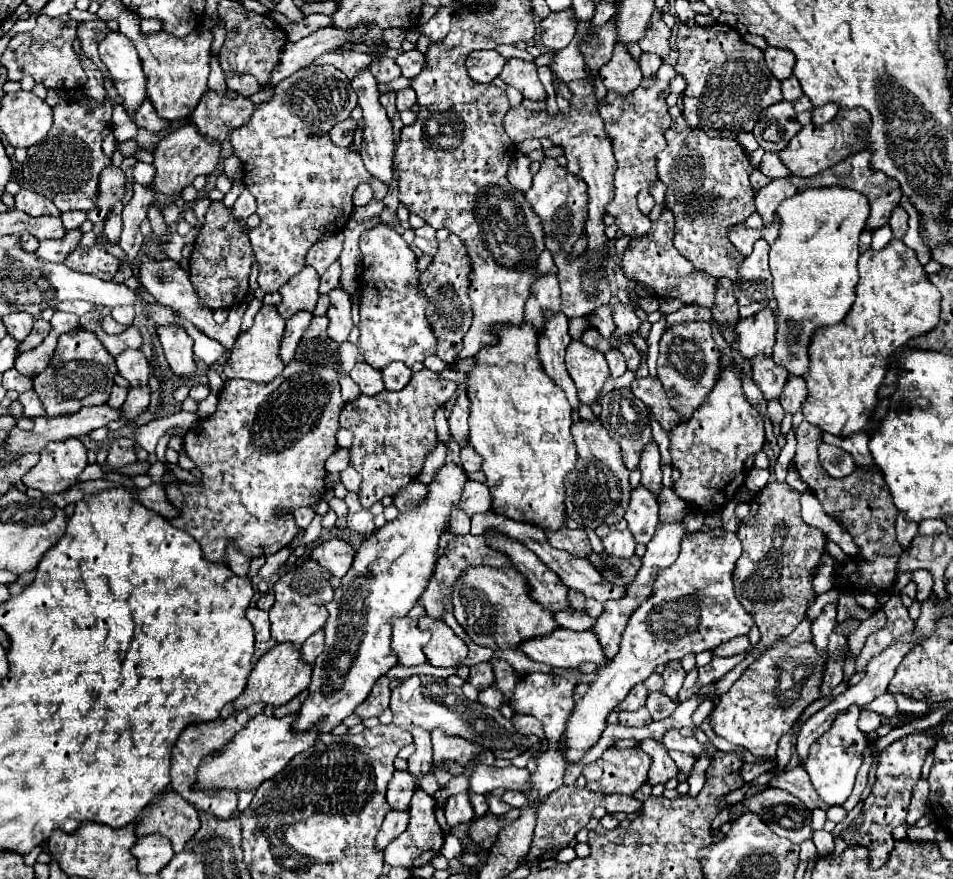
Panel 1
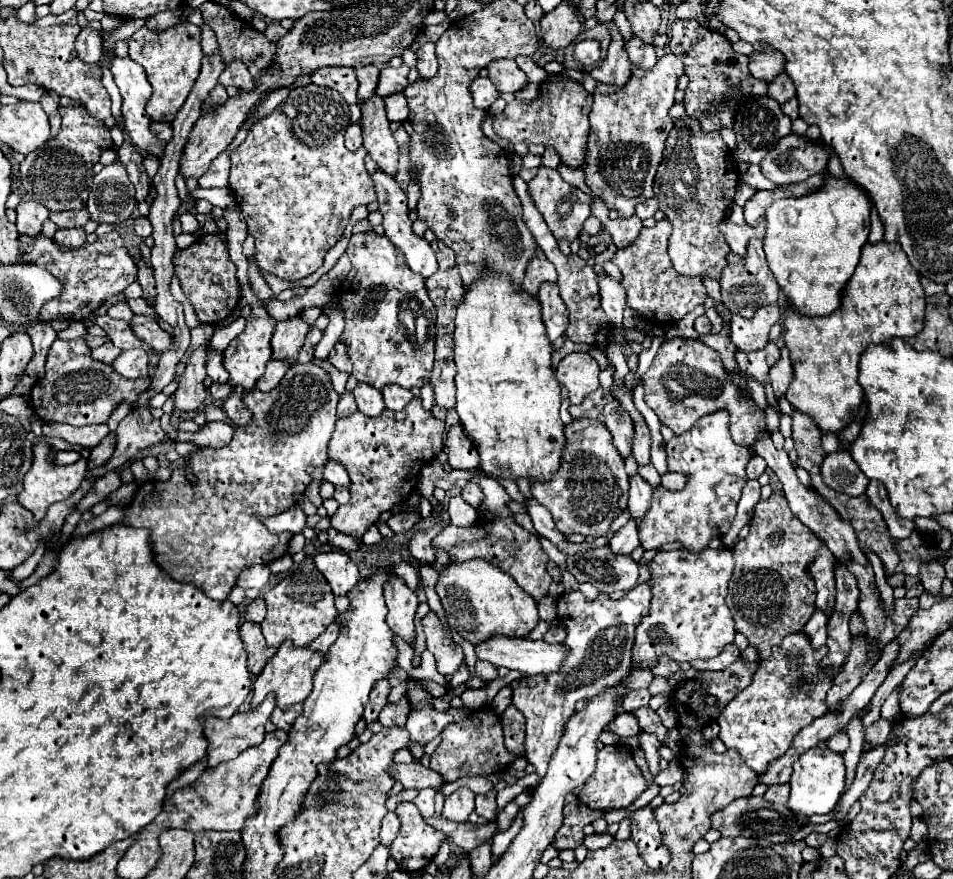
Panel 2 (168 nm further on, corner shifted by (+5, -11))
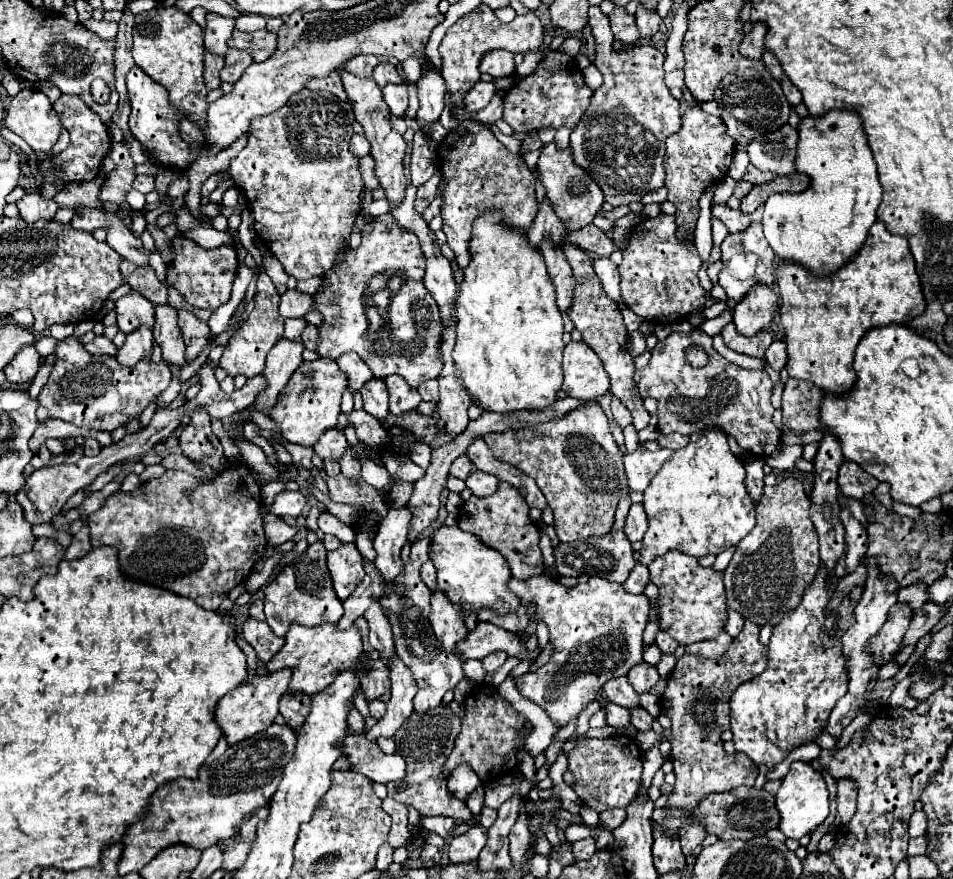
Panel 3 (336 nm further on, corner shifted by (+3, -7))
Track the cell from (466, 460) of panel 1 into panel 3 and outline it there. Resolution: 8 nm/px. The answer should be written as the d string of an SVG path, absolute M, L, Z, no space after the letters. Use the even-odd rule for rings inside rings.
M498 483L496 493L484 499L468 499L460 509L460 521L458 527L462 531L474 533L484 545L496 549L504 555L504 559L510 565L512 577L534 577L542 575L542 551L540 551L540 531L538 525L532 523L528 517L528 505L520 497L520 493L506 483Z

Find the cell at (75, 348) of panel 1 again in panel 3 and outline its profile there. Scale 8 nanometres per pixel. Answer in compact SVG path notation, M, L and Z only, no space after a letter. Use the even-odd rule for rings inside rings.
M92 321L78 323L74 335L62 339L56 345L56 361L48 383L38 395L38 401L54 419L74 423L76 427L114 431L116 427L122 427L130 417L140 415L148 407L148 403L168 387L172 375L164 361L140 361L136 367L124 367L114 357L96 357L86 353L80 337L88 333L92 325Z

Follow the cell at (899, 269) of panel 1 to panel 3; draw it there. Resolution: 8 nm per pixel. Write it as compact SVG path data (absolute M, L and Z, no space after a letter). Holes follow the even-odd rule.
M882 221L870 227L866 243L854 261L830 277L816 279L810 271L792 261L780 261L776 277L782 299L780 317L788 347L788 375L814 383L826 395L846 395L854 389L856 371L852 369L852 357L868 329L892 323L906 325L926 309L906 237L886 233Z

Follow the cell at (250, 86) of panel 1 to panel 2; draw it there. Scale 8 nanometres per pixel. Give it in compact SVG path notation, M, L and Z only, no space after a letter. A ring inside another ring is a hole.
M232 61L232 63L226 65L222 75L218 77L218 83L222 83L224 87L234 85L234 87L250 89L252 87L252 75L250 75L248 67L242 61Z

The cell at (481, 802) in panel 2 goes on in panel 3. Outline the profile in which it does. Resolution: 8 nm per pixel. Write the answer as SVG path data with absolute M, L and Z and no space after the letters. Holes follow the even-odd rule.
M480 785L478 789L474 789L474 793L470 793L466 805L468 805L468 809L470 809L474 815L480 813L480 809L484 807L484 787L482 787L482 785Z

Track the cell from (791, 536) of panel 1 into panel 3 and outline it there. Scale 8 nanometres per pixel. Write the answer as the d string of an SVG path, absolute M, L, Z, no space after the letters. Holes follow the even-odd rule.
M784 479L772 487L764 487L764 495L756 505L756 527L738 543L724 571L728 607L758 627L774 627L786 613L794 611L818 573L818 535L808 515L810 505L810 497L796 479Z

